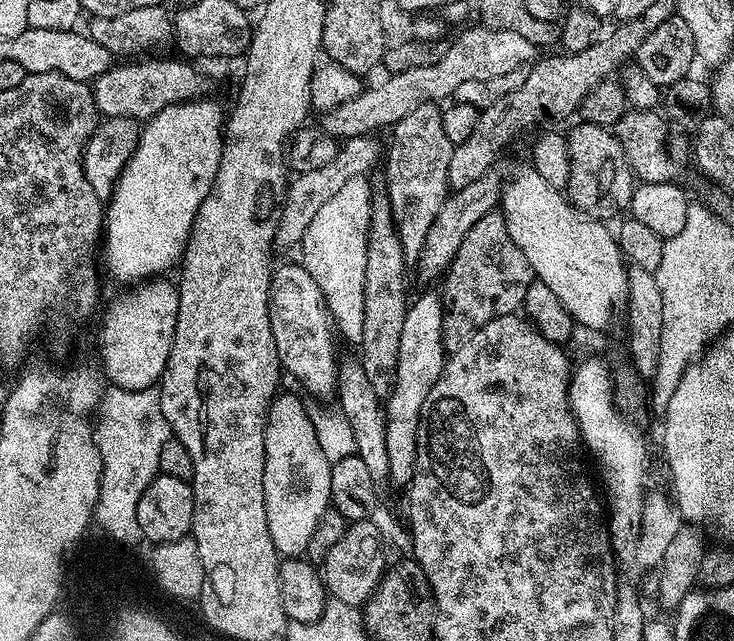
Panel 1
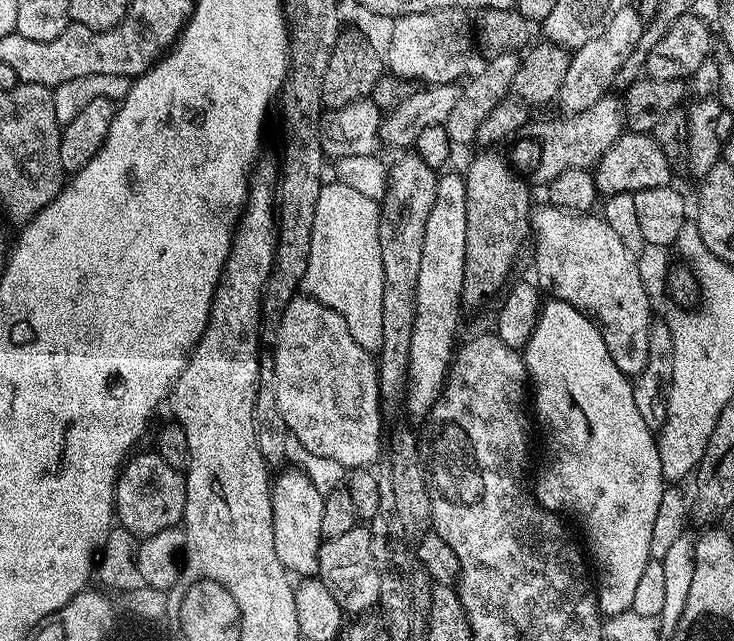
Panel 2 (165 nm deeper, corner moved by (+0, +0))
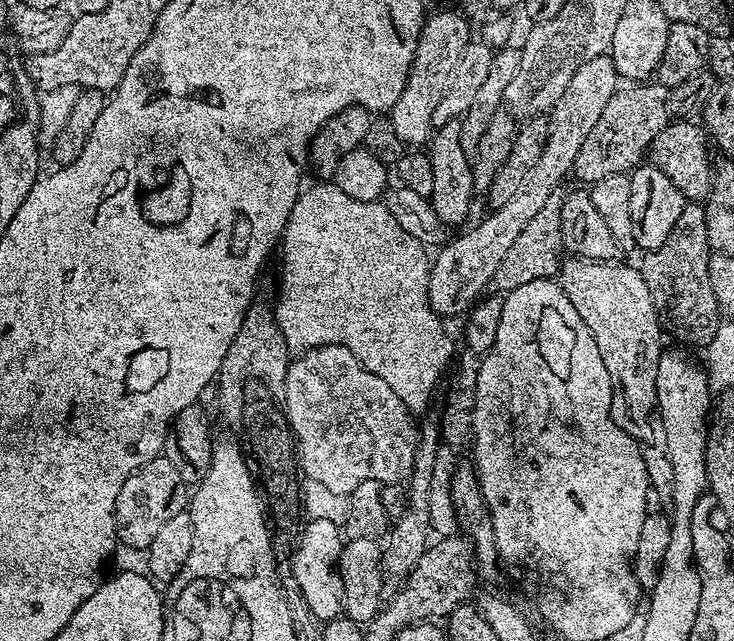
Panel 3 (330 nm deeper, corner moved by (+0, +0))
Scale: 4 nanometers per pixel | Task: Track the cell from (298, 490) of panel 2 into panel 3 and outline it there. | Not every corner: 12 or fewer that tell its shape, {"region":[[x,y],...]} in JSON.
{"region":[[309,519],[290,557],[321,622],[344,610],[341,529]]}

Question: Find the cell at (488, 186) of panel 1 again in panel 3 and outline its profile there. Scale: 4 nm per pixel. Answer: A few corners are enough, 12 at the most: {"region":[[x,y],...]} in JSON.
{"region":[[632,82],[606,102],[574,176],[591,186],[645,159],[669,89]]}

